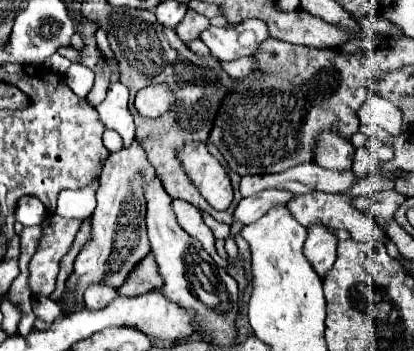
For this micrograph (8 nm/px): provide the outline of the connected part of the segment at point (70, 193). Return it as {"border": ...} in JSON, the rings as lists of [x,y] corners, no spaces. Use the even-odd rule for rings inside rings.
{"border":[[[95,188],[66,189],[59,192],[55,214],[63,216],[63,218],[83,220],[83,218],[91,216],[93,210],[95,210]]]}

